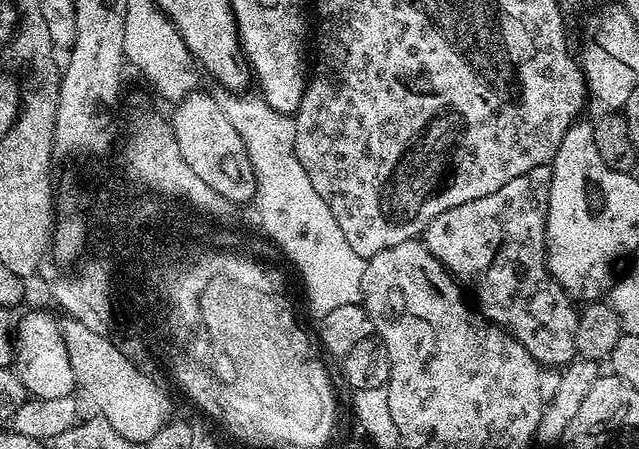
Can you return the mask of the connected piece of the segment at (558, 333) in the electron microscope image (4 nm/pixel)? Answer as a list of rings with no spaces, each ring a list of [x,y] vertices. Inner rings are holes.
[[[529,175],[516,177],[481,199],[471,199],[469,203],[443,211],[443,215],[435,215],[423,230],[423,240],[431,255],[442,261],[470,294],[473,292],[477,296],[476,308],[485,318],[527,347],[538,365],[565,367],[575,357],[573,341],[577,338],[579,309],[567,290],[550,278],[545,252],[545,214],[539,211],[531,178]]]

